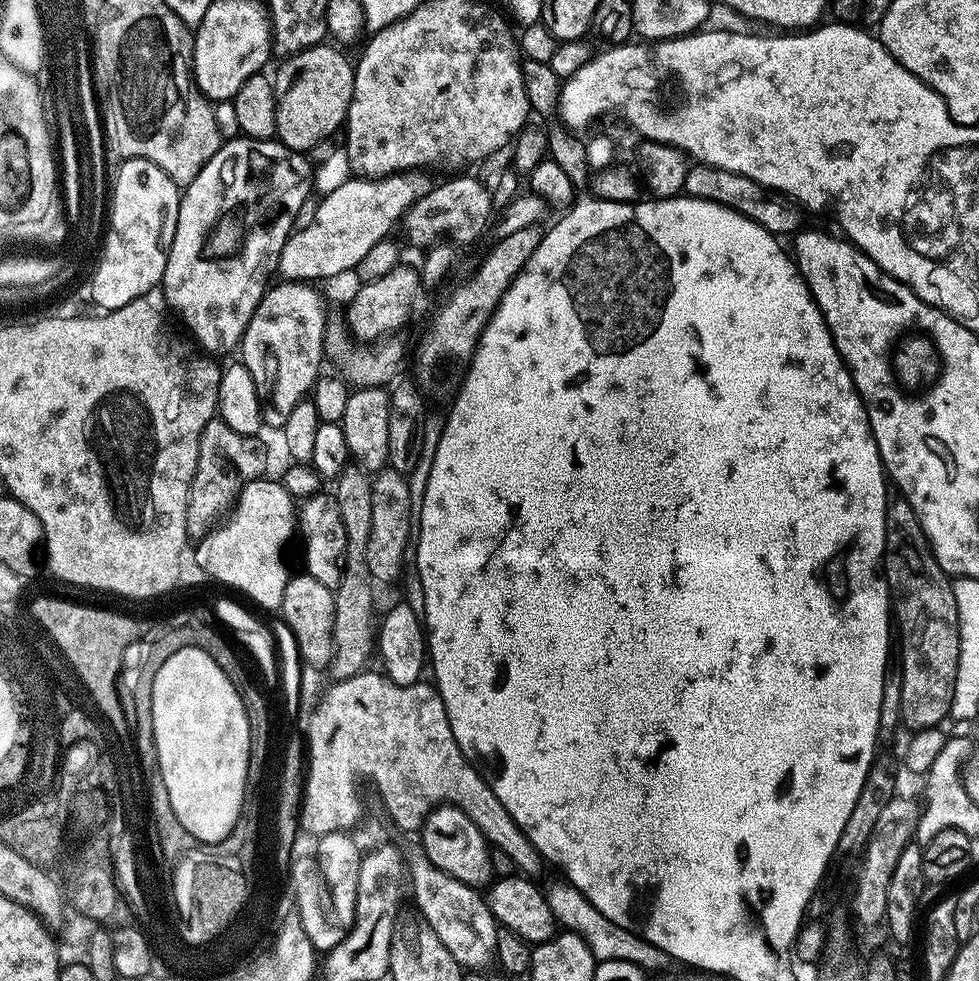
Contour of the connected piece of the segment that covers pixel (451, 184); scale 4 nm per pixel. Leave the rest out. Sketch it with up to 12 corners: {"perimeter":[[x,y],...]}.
{"perimeter":[[472,176],[437,183],[404,213],[412,244],[443,232],[472,244],[492,192]]}

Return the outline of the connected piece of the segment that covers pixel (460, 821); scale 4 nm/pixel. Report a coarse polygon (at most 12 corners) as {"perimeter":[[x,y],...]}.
{"perimeter":[[451,806],[432,808],[418,843],[474,889],[494,873],[490,845]]}

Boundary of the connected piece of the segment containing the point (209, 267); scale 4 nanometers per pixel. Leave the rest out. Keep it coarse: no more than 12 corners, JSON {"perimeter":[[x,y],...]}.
{"perimeter":[[225,139],[183,189],[162,289],[239,349],[309,201],[279,139]]}

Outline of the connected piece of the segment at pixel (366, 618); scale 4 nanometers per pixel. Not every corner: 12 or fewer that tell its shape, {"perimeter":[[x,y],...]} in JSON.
{"perimeter":[[355,466],[334,481],[346,530],[334,589],[327,675],[345,680],[374,656],[373,477]]}

